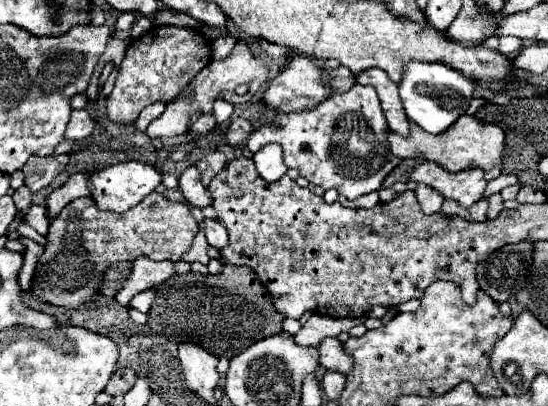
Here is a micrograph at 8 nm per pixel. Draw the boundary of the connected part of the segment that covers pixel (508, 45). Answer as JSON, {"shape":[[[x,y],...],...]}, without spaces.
{"shape":[[[507,36],[507,38],[499,38],[499,52],[501,54],[515,54],[523,48],[523,40],[515,38],[515,36]]]}

